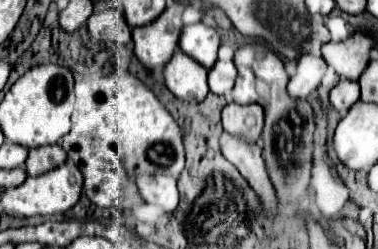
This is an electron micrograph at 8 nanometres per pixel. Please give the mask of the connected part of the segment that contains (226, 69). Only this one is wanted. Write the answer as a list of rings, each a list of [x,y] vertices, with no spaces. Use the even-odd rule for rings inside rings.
[[[217,61],[215,67],[209,71],[209,89],[215,95],[223,95],[227,101],[231,101],[231,89],[235,85],[237,69],[233,61]]]

